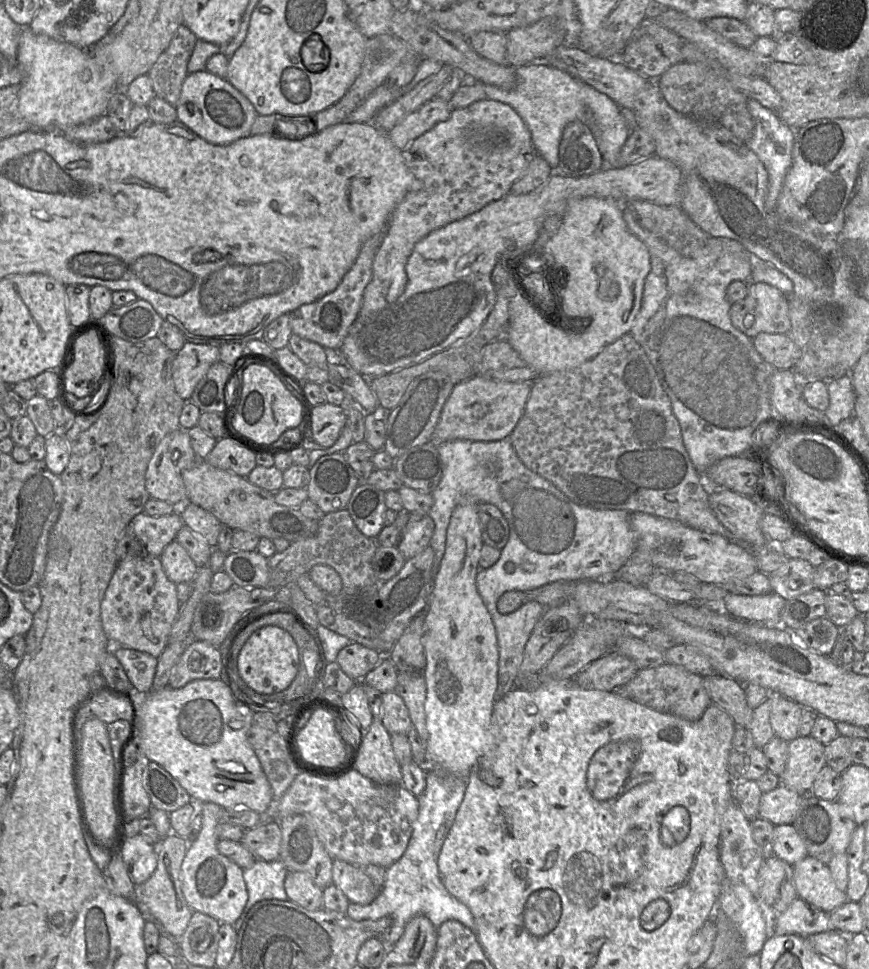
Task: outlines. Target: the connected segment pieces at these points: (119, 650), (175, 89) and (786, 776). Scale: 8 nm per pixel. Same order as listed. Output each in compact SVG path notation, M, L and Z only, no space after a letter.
M113 646L112 652L122 665L129 681L134 687L134 694L147 694L151 691L158 658L142 651Z
M181 24L167 49L158 57L148 76L155 95L176 107L182 85L187 77L187 65L197 42L197 36Z
M812 736L797 737L788 743L788 758L784 771L778 776L782 786L798 793L802 797L809 795L817 774L826 766L825 745Z

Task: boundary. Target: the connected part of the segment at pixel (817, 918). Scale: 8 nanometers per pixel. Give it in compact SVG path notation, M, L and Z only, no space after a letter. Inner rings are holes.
M797 897L783 913L776 915L773 933L810 936L820 932L836 931L828 914Z

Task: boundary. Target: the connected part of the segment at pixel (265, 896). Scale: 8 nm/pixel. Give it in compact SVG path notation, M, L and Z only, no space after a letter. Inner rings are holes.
M256 860L250 868L243 869L243 878L248 892L248 900L240 917L232 924L238 932L249 910L259 901L277 899L288 900L284 888L287 868L281 860Z

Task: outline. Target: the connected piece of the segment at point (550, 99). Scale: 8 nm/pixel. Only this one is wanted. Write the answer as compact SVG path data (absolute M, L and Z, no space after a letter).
M548 64L515 67L515 73L517 82L513 89L505 90L485 84L486 96L488 99L509 105L518 113L531 133L535 151L552 169L559 162L559 145L563 129L575 120L586 123L592 130L603 165L611 168L622 167L620 152L630 132L621 114L621 107L609 96Z

